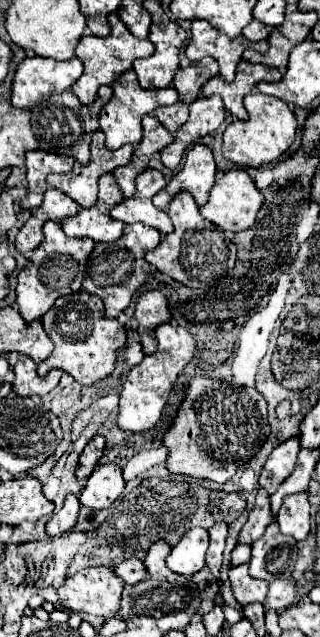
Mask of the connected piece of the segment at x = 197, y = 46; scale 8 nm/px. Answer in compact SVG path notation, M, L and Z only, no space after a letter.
M193 21L191 41L185 47L185 55L191 61L199 61L207 55L217 59L217 63L221 67L221 71L219 71L221 79L231 83L235 77L237 63L241 61L241 55L247 47L249 47L249 41L245 41L243 37L233 41L227 35L223 35L221 31L217 31L215 27L211 27L207 21Z

